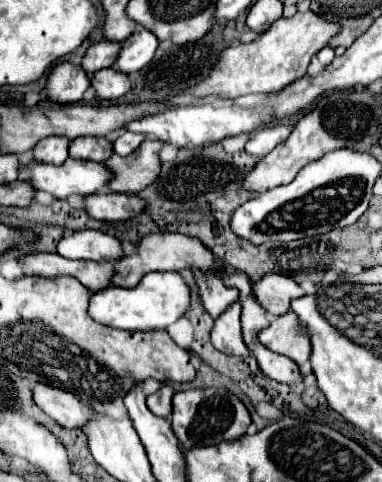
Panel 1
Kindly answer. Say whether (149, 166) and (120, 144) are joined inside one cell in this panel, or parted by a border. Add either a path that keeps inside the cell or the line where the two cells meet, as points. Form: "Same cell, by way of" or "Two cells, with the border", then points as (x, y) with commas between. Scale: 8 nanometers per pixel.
Two cells, with the border (114, 153), (119, 154), (119, 156), (128, 156), (129, 154), (132, 154), (135, 150), (138, 150), (139, 146), (142, 146), (142, 143), (146, 139)

